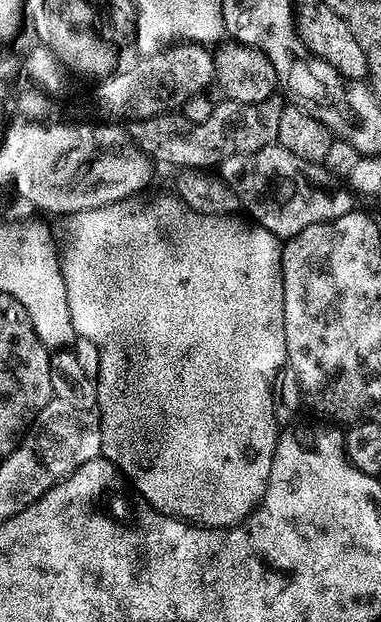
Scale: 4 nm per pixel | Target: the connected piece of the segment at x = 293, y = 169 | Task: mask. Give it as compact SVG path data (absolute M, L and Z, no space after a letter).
M280 144L269 145L247 157L233 157L222 162L220 166L221 180L238 196L239 206L247 209L255 217L257 224L279 239L295 237L304 227L312 227L316 223L324 223L332 219L340 219L340 215L355 212L355 194L349 188L333 189L332 178L321 164L311 163L304 159L296 159L292 151L284 151Z

